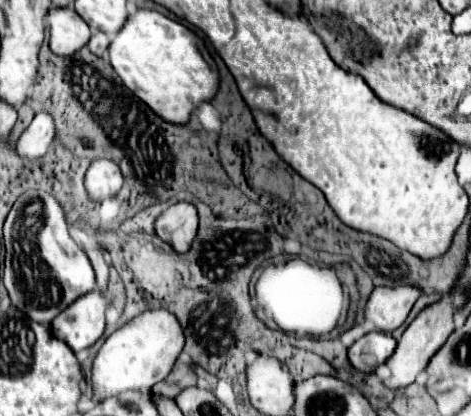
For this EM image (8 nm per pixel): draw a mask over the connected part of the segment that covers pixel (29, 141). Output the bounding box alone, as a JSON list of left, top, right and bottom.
[17,111,55,159]

